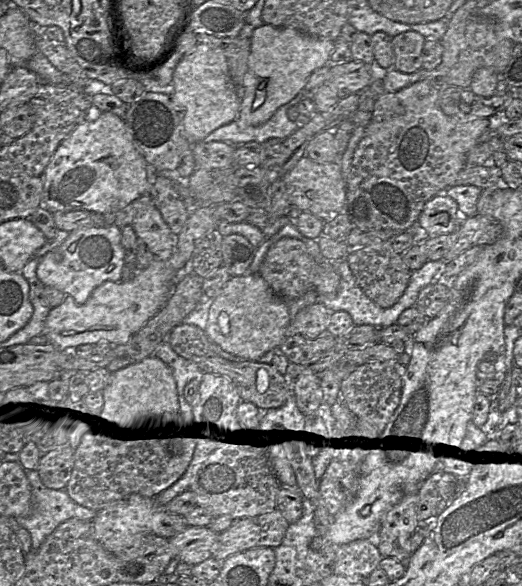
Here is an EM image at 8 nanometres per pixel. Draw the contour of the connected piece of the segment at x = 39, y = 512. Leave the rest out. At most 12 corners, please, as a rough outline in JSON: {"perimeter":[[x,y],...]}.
{"perimeter":[[27,471],[32,510],[17,522],[31,535],[32,551],[63,522],[92,521],[96,511],[66,490],[47,488]]}

